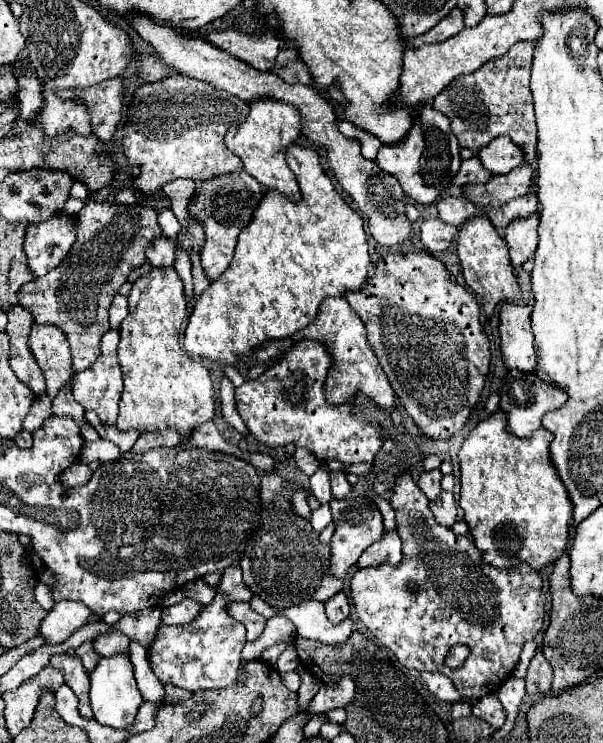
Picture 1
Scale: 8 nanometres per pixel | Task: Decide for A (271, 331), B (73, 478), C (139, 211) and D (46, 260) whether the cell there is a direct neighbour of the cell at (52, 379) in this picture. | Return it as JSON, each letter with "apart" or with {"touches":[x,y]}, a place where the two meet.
{"A":"apart","B":"apart","C":{"touches":[66,338]},"D":"apart"}

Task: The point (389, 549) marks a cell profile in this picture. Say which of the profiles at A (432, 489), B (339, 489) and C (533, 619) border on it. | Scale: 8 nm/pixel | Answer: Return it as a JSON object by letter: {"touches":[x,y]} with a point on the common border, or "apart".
{"A":"apart","B":"apart","C":{"touches":[386,561]}}

